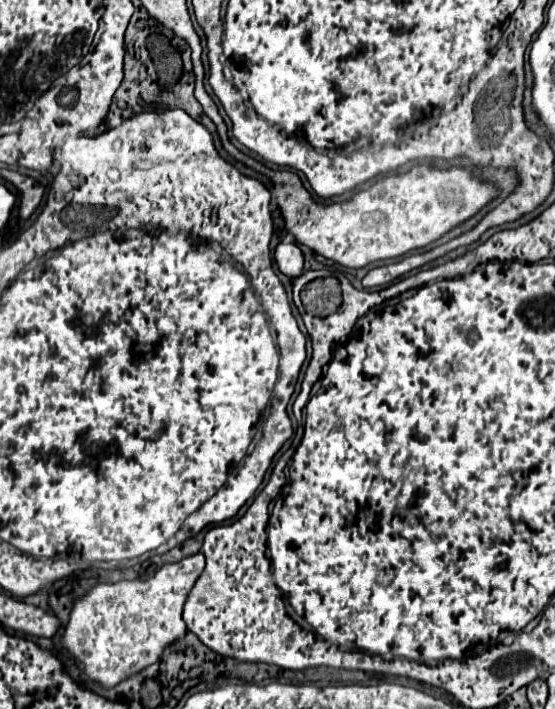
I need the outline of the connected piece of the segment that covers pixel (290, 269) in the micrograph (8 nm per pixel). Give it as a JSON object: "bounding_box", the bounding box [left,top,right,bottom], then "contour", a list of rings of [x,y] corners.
{"bounding_box":[275,242,303,278],"contour":[[[281,242],[275,250],[275,260],[279,270],[289,276],[289,278],[297,278],[303,274],[303,254],[295,244],[285,244]]]}

